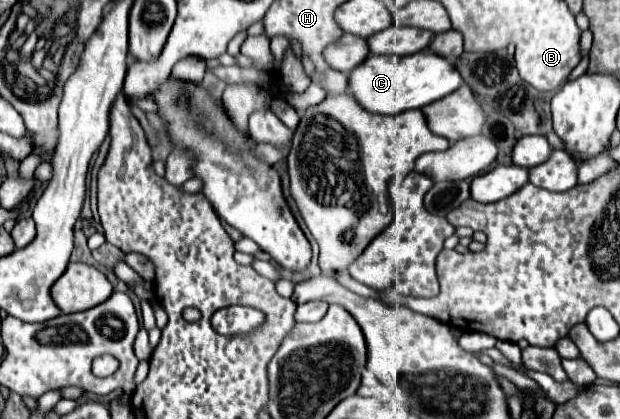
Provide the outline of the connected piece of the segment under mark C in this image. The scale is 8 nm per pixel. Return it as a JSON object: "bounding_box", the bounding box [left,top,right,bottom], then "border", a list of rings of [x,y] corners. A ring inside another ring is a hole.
{"bounding_box":[349,53,463,115],"border":[[[413,53],[413,55],[369,55],[361,65],[349,73],[349,95],[369,113],[397,115],[409,109],[421,109],[449,93],[453,93],[463,79],[457,69],[441,55]]]}

